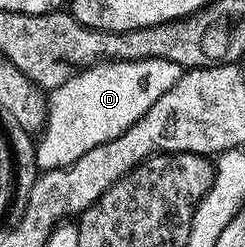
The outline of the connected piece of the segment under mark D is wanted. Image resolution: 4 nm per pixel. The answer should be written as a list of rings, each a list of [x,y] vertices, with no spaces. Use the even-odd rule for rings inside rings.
[[[152,61],[149,63],[99,63],[95,67],[86,67],[83,71],[76,71],[75,76],[69,81],[65,81],[61,86],[54,88],[50,92],[47,100],[47,121],[43,125],[43,130],[38,136],[39,144],[35,147],[35,163],[39,169],[50,169],[52,167],[68,167],[73,161],[77,161],[77,157],[81,157],[85,153],[89,153],[89,149],[97,149],[97,145],[105,145],[109,141],[113,141],[121,133],[125,133],[125,129],[133,126],[159,98],[167,92],[179,79],[181,69],[176,63],[165,63],[162,61]]]

